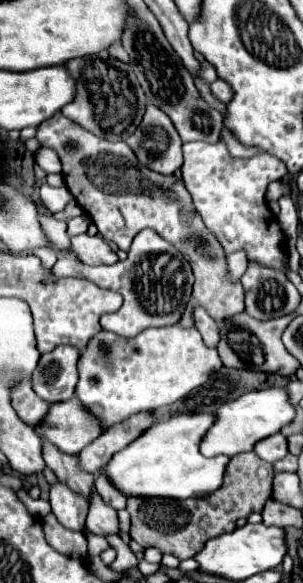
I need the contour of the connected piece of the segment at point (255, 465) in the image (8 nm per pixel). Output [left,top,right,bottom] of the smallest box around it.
[127,451,273,559]

